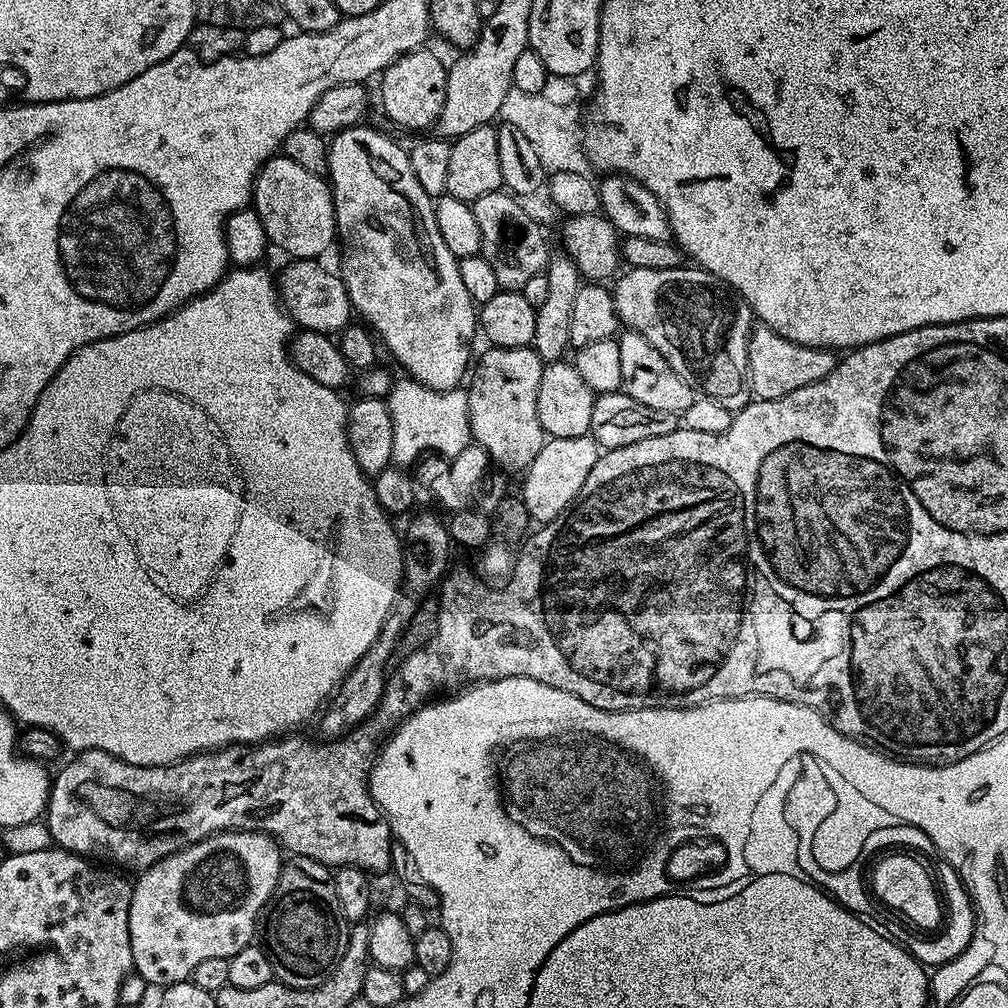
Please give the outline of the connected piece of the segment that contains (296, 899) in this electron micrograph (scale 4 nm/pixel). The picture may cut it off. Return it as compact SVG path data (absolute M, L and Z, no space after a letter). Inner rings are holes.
M289 855L280 865L280 877L272 892L272 899L262 913L262 928L268 931L263 943L268 955L275 960L272 965L275 979L291 988L317 988L326 982L346 954L350 935L350 922L342 914L342 906L338 906L338 894L334 892L333 869L329 865L319 864L314 858Z

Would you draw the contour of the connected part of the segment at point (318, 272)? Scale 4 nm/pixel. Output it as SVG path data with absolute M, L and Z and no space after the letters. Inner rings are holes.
M316 258L293 259L288 263L292 264L286 265L284 273L278 276L278 291L280 303L289 316L301 329L309 332L343 333L354 316L354 309L339 271L332 269L331 272L326 265L320 264L324 262Z

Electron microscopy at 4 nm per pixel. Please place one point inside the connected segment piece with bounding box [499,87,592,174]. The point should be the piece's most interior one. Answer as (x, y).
(555, 130)

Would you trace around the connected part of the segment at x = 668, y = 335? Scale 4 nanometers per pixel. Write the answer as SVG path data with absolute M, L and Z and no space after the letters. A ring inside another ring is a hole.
M681 266L671 268L670 270L628 268L627 271L615 281L615 283L617 282L616 288L614 287L614 291L612 292L612 297L616 303L616 312L620 315L621 325L627 326L629 329L644 335L646 340L658 350L658 354L662 354L662 358L666 358L666 362L670 362L670 366L674 366L676 373L681 376L691 388L696 389L697 393L713 396L715 400L725 402L737 400L737 405L743 406L749 403L750 400L750 385L748 383L748 333L751 332L754 327L754 313L750 305L741 298L740 293L737 292L735 288L732 288L729 284L725 284L723 280L719 280L716 275L712 272L708 272L704 268L699 266L688 267L689 266Z

